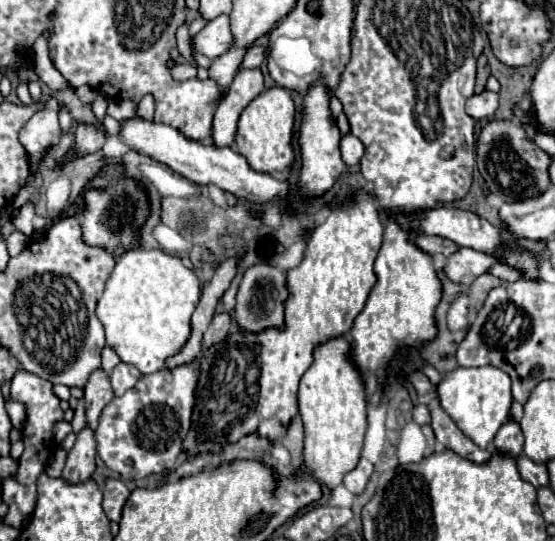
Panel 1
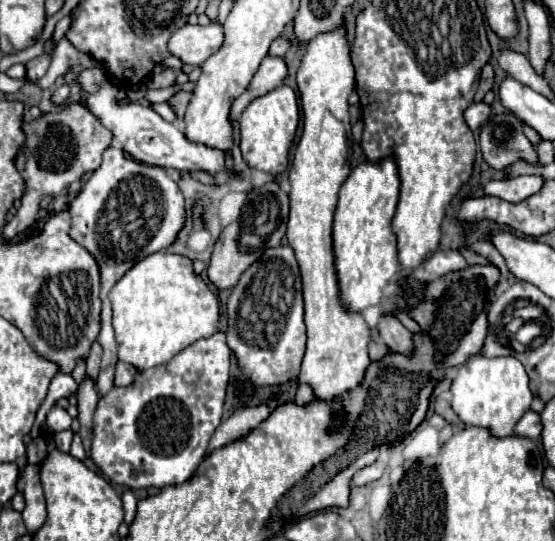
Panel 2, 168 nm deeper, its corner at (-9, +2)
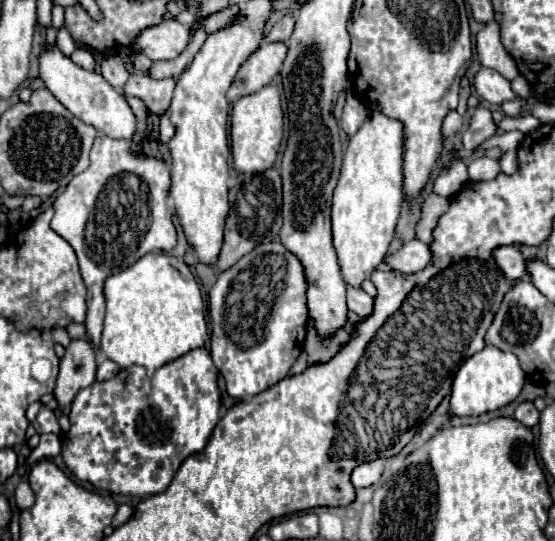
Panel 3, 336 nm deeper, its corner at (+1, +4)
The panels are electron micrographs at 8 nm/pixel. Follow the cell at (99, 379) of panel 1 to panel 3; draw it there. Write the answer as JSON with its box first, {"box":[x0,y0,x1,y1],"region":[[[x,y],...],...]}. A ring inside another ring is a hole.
{"box":[52,98,176,350],"region":[[[128,98],[130,108],[140,114],[140,126],[134,136],[134,140],[112,140],[104,134],[96,136],[94,146],[90,150],[90,166],[74,176],[66,190],[54,200],[54,218],[52,218],[52,230],[60,234],[76,252],[78,264],[82,278],[88,288],[88,312],[86,312],[86,334],[90,344],[98,350],[100,348],[100,338],[102,338],[102,328],[104,328],[104,294],[102,294],[102,284],[110,274],[120,272],[122,268],[134,264],[148,252],[170,252],[176,246],[176,228],[172,222],[172,212],[168,208],[168,194],[170,194],[170,172],[168,164],[164,160],[154,160],[146,158],[140,154],[132,154],[130,146],[138,144],[146,136],[146,106],[138,98]]]}

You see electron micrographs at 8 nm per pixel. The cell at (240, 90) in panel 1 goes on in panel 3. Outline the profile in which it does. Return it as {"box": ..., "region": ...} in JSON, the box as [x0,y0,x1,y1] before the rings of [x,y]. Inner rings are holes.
{"box":[226,42,288,102],"region":[[[264,42],[250,56],[250,60],[246,60],[246,64],[242,64],[232,88],[226,94],[226,98],[230,102],[236,102],[238,98],[242,98],[246,94],[254,94],[260,88],[268,86],[272,82],[272,78],[280,72],[282,62],[286,58],[286,50],[288,48],[282,42],[278,42],[278,44]]]}

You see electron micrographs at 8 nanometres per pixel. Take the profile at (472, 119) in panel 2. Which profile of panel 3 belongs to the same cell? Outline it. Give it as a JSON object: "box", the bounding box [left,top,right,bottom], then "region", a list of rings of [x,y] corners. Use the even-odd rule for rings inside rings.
{"box":[442,110,464,138],"region":[[[452,110],[452,112],[448,112],[448,116],[444,118],[442,132],[444,132],[444,136],[446,136],[446,138],[450,138],[450,136],[458,134],[458,132],[462,130],[462,126],[464,126],[464,118],[462,118],[456,110]]]}

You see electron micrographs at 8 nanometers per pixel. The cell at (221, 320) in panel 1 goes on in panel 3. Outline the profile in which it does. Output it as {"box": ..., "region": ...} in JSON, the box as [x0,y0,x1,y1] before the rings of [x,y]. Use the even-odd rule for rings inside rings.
{"box":[62,348,220,496],"region":[[[206,348],[190,350],[188,354],[164,364],[150,378],[142,366],[130,366],[120,370],[112,380],[94,382],[72,402],[70,430],[62,436],[62,456],[66,466],[80,478],[96,488],[132,494],[132,496],[152,496],[164,492],[174,478],[180,464],[194,452],[200,452],[220,416],[220,390],[218,390],[218,370]]]}

